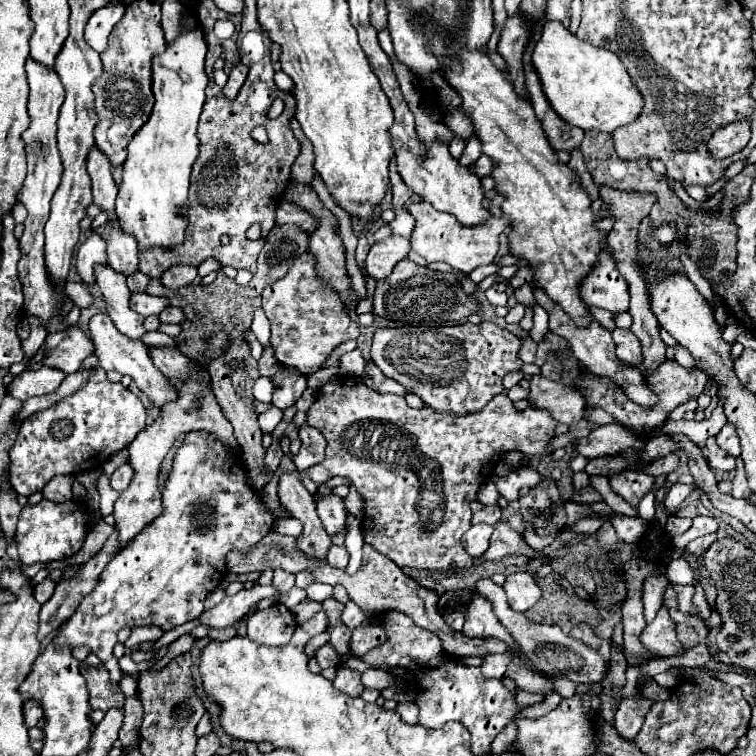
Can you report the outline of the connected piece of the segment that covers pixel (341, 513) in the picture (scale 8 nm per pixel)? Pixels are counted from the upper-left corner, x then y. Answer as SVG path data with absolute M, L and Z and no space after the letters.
M327 495L327 497L319 499L317 501L317 513L319 513L319 519L323 521L323 527L325 527L327 535L343 533L347 511L345 511L345 505L343 505L341 497Z

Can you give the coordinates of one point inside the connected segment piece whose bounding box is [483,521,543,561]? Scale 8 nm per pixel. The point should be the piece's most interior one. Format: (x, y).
(504, 541)

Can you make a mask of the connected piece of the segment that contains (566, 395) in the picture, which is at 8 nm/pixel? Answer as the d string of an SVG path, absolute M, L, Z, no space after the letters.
M541 375L531 377L529 383L529 407L541 407L541 411L549 411L557 423L563 423L567 427L575 427L583 419L585 399L577 389L549 381Z

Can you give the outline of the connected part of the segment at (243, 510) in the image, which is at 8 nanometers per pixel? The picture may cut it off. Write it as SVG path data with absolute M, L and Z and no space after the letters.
M207 431L187 433L183 445L175 453L173 469L163 489L163 513L153 519L135 539L121 547L121 551L117 551L117 555L101 573L95 589L81 599L77 611L55 631L53 645L67 645L71 649L87 645L89 651L103 661L113 683L119 683L123 671L113 657L113 647L117 643L117 633L123 627L157 625L163 627L163 631L169 631L197 619L203 613L205 597L219 585L225 575L225 555L233 547L253 547L273 529L273 517L261 507L255 491L247 487L241 463L243 461L239 455L229 455L223 443Z

